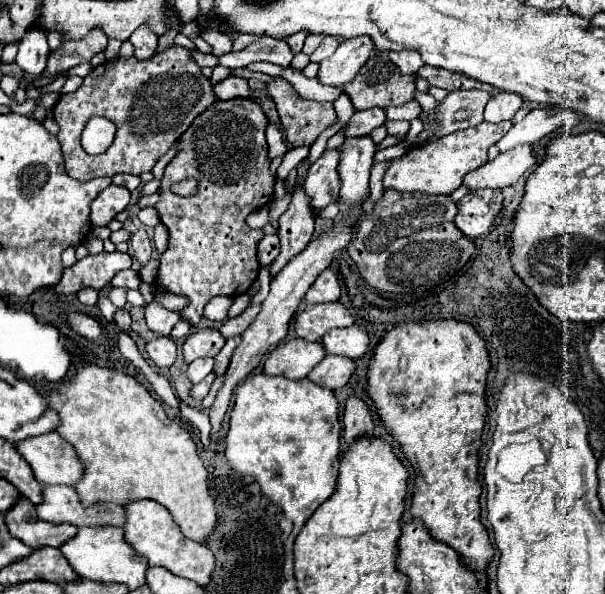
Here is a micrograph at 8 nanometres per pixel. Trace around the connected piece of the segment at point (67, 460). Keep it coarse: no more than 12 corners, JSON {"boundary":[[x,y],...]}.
{"boundary":[[57,431],[17,441],[39,483],[73,485],[83,475]]}

